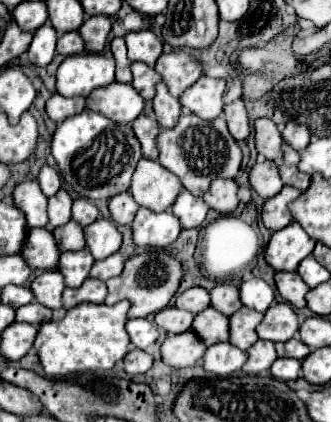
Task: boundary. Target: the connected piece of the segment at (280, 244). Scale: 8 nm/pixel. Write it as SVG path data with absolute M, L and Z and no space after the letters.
M291 222L291 226L277 230L265 250L265 260L275 270L287 270L295 272L299 262L307 258L315 248L315 240L297 224Z

